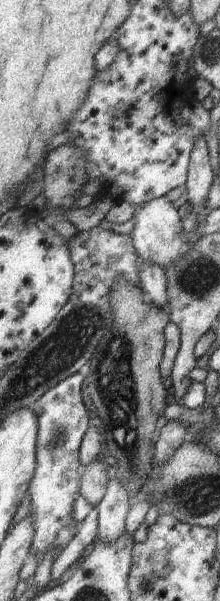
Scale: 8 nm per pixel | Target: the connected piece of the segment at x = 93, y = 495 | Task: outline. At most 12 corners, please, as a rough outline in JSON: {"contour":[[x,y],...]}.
{"contour":[[97,458],[80,466],[77,494],[90,509],[106,491],[105,466]]}

